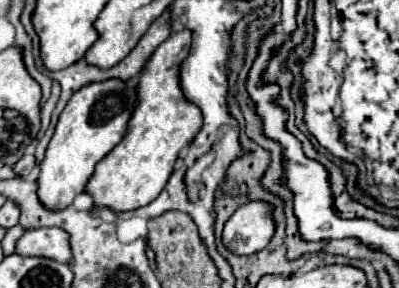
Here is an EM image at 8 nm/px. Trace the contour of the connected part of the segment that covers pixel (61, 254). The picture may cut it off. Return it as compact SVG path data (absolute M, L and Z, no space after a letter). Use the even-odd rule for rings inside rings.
M58 227L24 231L16 241L16 253L22 253L22 257L50 257L60 263L68 263L72 257L68 233Z

